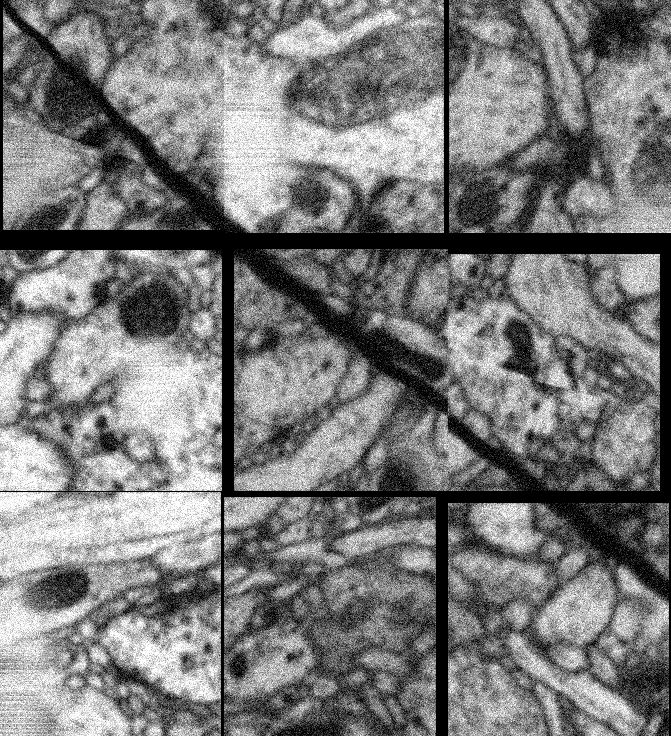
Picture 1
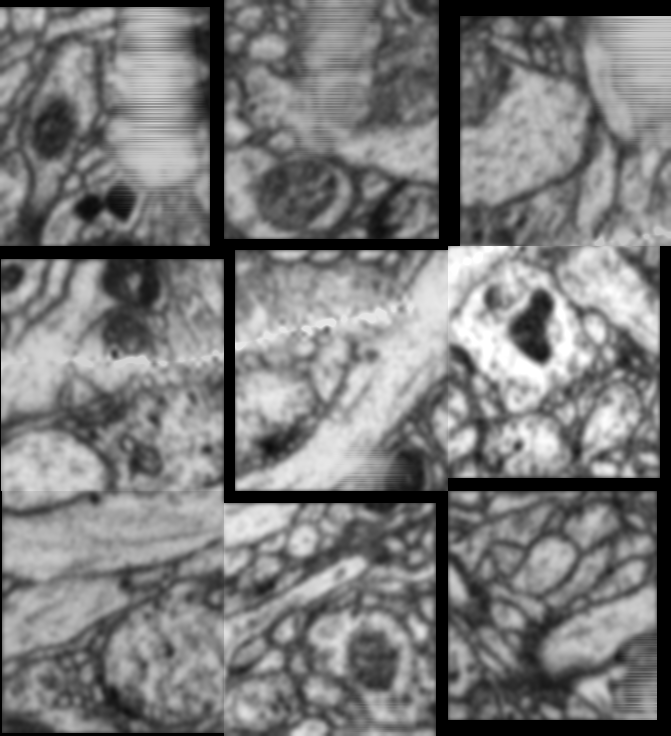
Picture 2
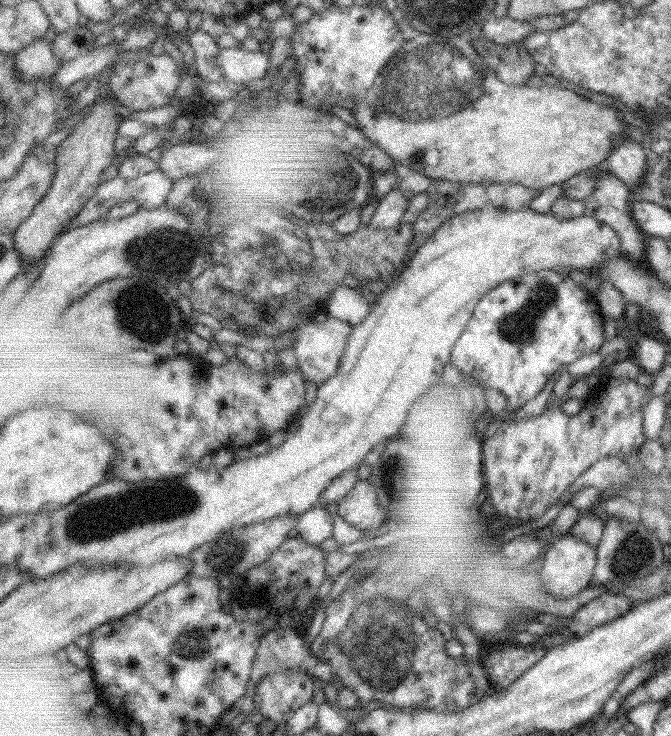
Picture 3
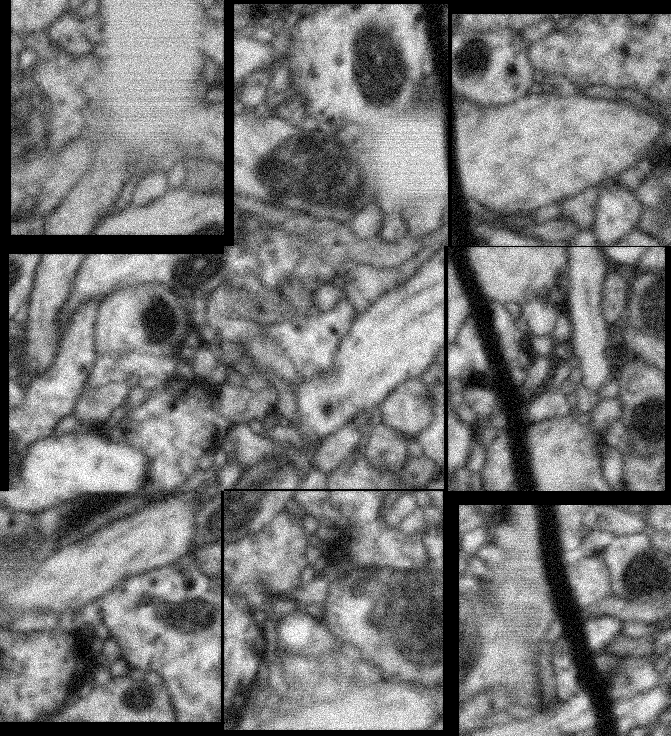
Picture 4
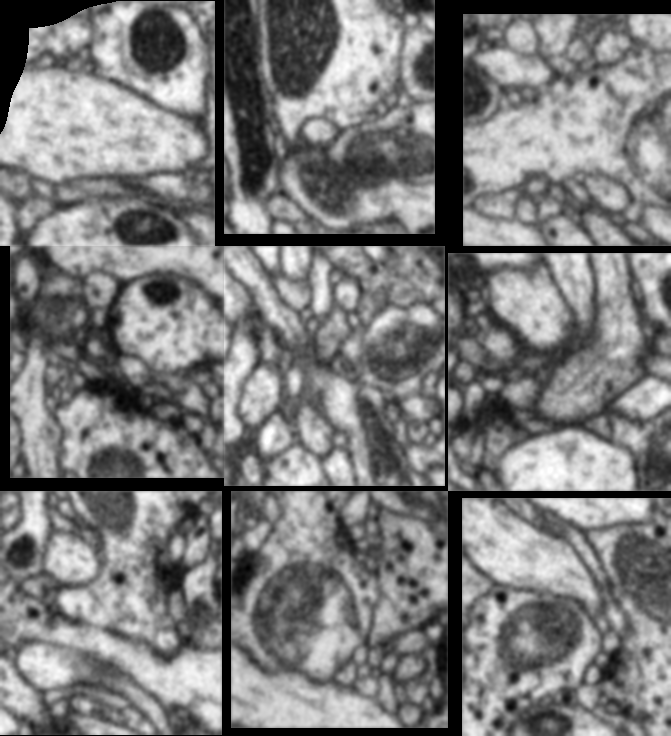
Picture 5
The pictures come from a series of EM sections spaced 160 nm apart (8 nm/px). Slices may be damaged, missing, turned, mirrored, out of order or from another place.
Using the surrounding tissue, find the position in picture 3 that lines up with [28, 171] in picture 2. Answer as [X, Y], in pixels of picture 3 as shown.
[47, 169]

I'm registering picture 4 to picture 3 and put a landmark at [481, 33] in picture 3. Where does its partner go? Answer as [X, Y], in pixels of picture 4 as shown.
[459, 42]

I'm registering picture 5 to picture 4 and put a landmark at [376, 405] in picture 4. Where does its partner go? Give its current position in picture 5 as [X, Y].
[286, 403]

